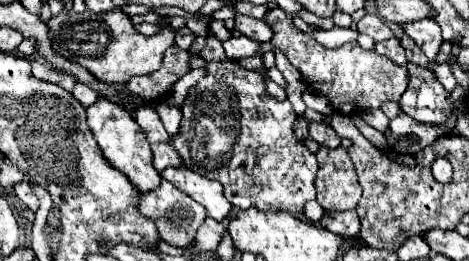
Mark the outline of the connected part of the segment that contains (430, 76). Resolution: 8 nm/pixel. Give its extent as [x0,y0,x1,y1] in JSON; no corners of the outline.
[400,64,452,124]

